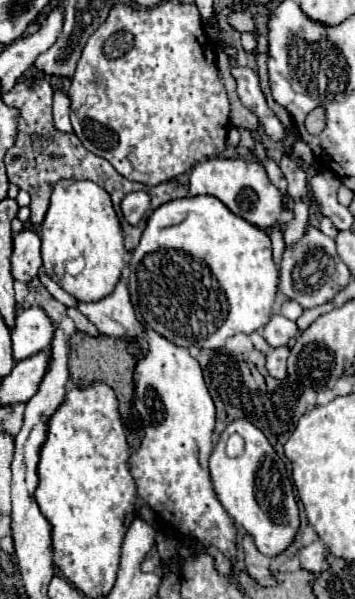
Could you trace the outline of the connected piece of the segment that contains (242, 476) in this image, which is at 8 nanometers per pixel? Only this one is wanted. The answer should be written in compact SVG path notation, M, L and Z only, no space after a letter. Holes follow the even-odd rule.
M234 420L230 426L226 426L218 446L210 456L210 476L214 492L228 516L240 524L248 536L252 536L256 548L264 556L276 558L294 544L294 536L300 528L300 514L292 482L288 480L284 462L254 424L248 420ZM230 434L240 434L246 442L244 454L238 458L230 458L224 452Z

